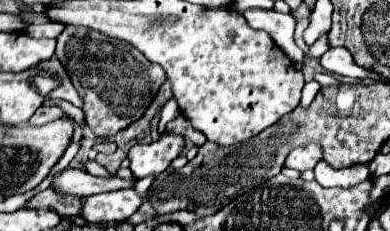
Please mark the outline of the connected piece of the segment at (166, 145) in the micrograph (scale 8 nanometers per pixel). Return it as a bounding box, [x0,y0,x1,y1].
[128,132,184,178]

